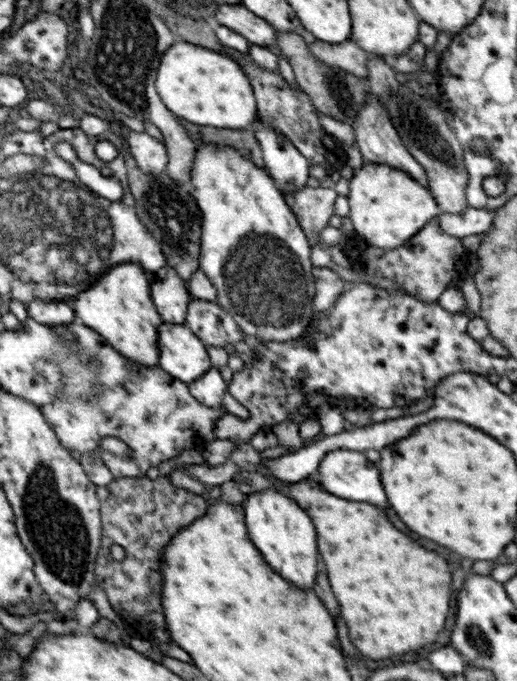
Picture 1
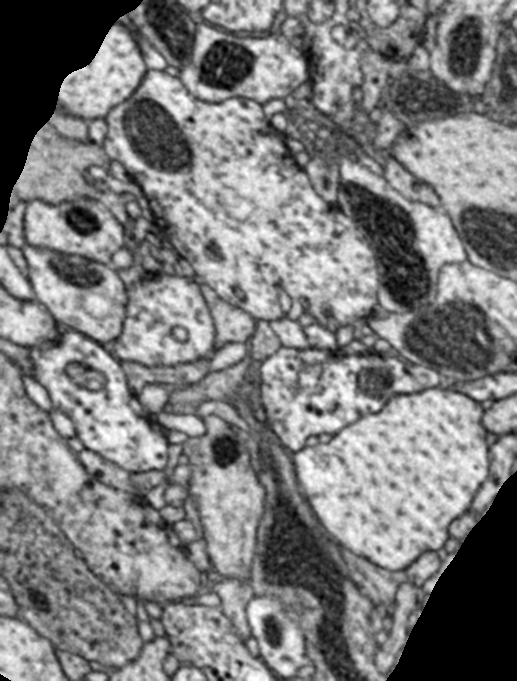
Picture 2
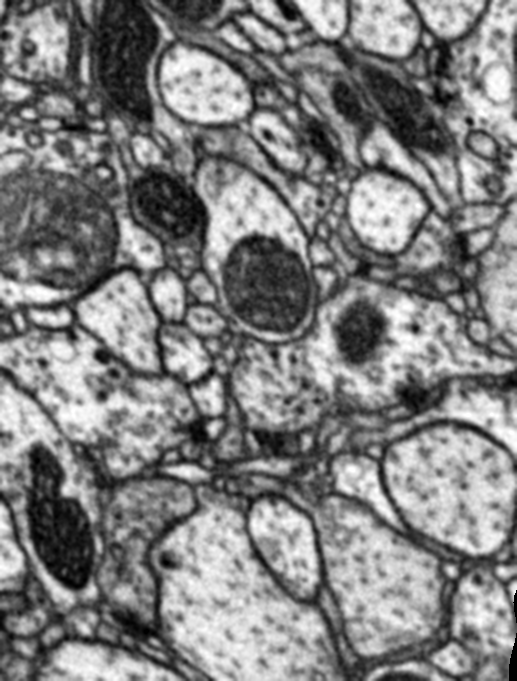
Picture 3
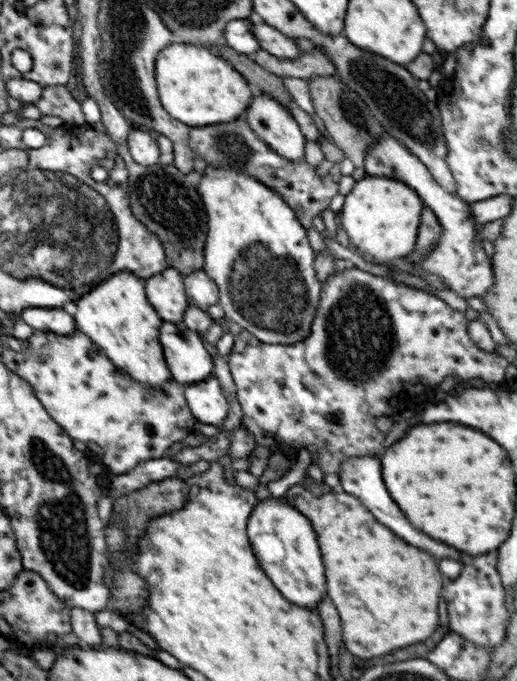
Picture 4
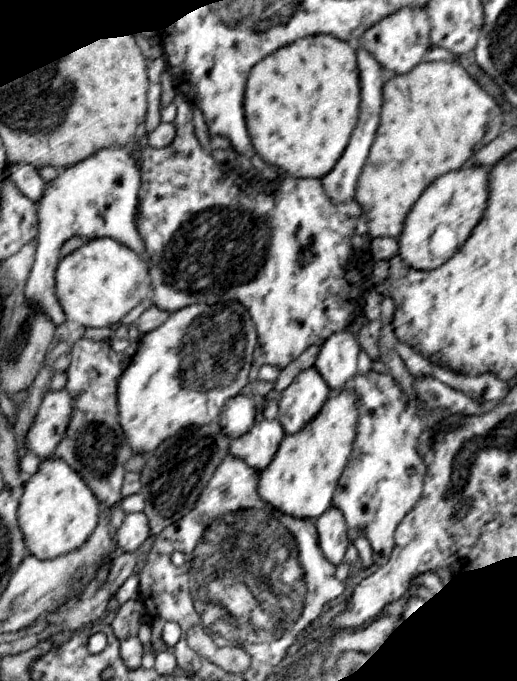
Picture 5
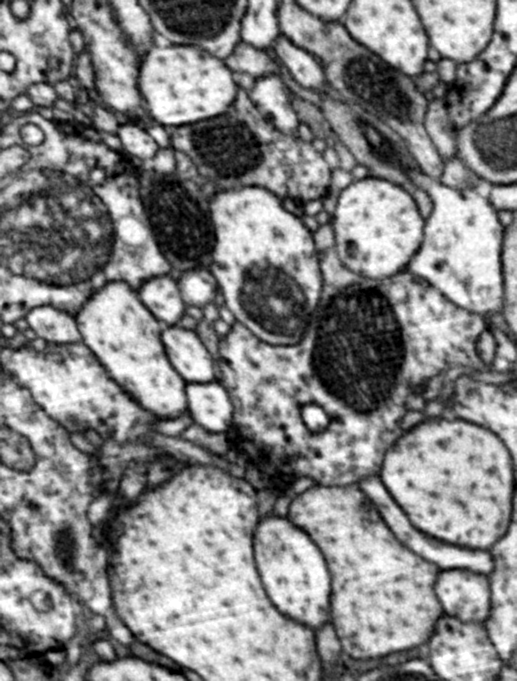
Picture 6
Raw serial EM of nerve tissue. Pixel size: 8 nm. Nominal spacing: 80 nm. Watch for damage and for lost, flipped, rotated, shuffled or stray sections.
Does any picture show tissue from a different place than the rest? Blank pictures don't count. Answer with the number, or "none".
2

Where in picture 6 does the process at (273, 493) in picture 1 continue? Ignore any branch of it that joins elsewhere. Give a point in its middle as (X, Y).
(293, 569)

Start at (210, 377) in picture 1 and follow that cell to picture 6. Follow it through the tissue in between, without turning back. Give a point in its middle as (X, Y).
(208, 405)

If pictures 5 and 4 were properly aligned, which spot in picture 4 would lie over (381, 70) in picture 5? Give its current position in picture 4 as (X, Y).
(450, 568)

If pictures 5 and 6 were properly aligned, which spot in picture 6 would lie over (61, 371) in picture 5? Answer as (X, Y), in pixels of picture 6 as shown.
(316, 149)

